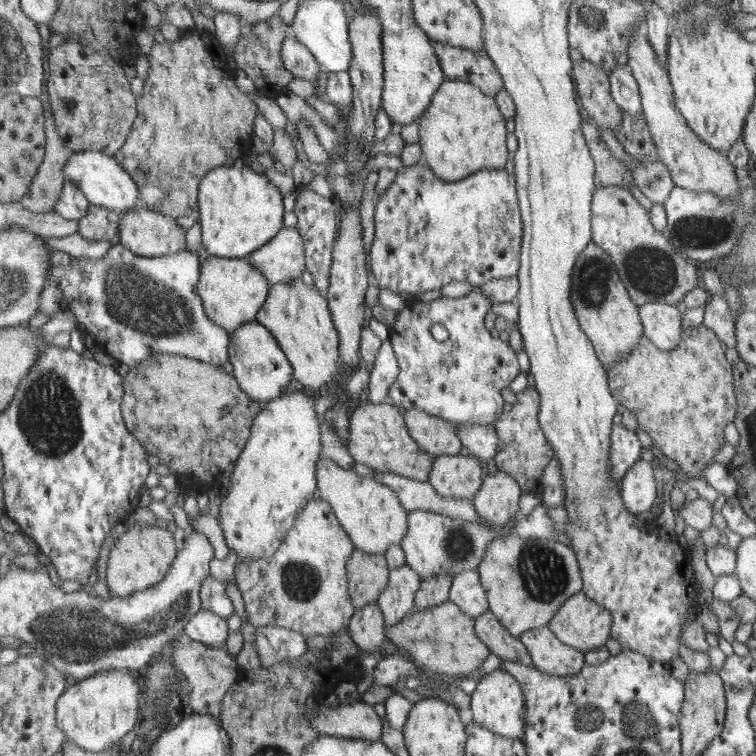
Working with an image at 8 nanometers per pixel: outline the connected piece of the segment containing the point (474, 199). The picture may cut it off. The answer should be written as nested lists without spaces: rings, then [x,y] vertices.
[[[403,166],[398,170],[393,182],[388,186],[381,198],[377,199],[374,213],[375,233],[370,250],[370,262],[372,275],[374,276],[379,289],[391,290],[392,292],[408,293],[408,295],[417,295],[429,292],[435,289],[441,289],[445,284],[451,282],[461,282],[467,280],[473,288],[482,288],[485,283],[497,279],[518,276],[521,266],[522,242],[524,239],[524,222],[522,221],[522,209],[518,199],[518,188],[516,185],[516,176],[505,169],[485,169],[477,171],[466,179],[455,182],[447,182],[439,177],[429,166]]]

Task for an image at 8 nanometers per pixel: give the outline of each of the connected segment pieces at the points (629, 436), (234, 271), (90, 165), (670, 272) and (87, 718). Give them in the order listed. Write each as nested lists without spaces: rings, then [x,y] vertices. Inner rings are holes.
[[[615,426],[613,452],[611,452],[611,475],[615,483],[622,484],[627,472],[641,459],[641,442],[634,430],[626,426]]]
[[[210,256],[202,262],[198,294],[202,297],[207,316],[226,328],[229,334],[243,323],[256,320],[270,297],[270,280],[247,258],[232,259]]]
[[[81,151],[74,156],[63,167],[65,180],[71,179],[85,193],[91,205],[112,208],[115,212],[129,212],[135,206],[142,206],[142,192],[139,191],[139,183],[131,177],[131,173],[123,168],[116,160],[116,156],[98,152]]]
[[[619,185],[596,186],[592,203],[592,241],[601,246],[617,266],[630,298],[640,307],[650,302],[676,305],[697,282],[695,266],[687,264],[669,238],[657,230],[650,210],[635,198],[630,189]]]
[[[132,670],[99,671],[89,679],[71,682],[58,702],[58,725],[70,742],[91,752],[110,750],[125,738],[139,722],[141,684]]]

